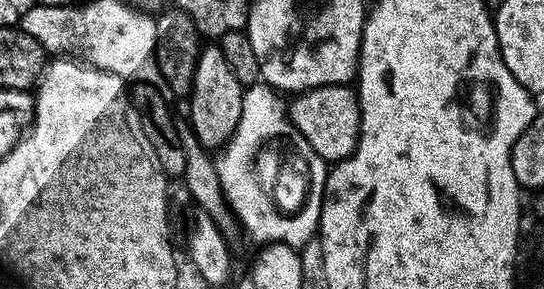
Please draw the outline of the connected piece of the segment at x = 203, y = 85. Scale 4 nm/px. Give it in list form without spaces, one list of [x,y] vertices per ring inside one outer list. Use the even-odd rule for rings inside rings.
[[[205,45],[200,51],[200,64],[196,68],[195,78],[192,79],[192,92],[190,95],[190,101],[192,101],[192,128],[197,134],[195,134],[195,137],[199,139],[205,147],[223,147],[228,139],[231,138],[233,132],[238,128],[238,124],[242,120],[244,91],[245,87],[240,85],[238,76],[234,76],[230,64],[226,64],[219,45]]]

